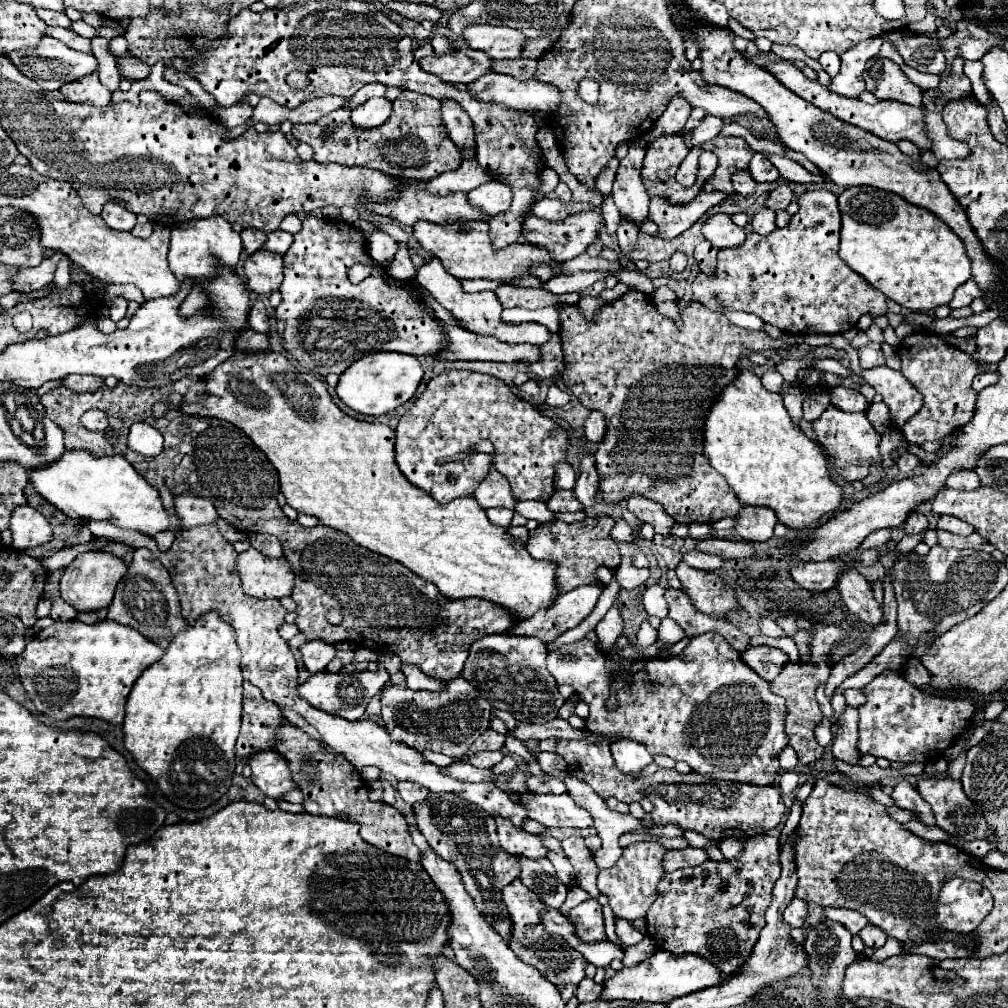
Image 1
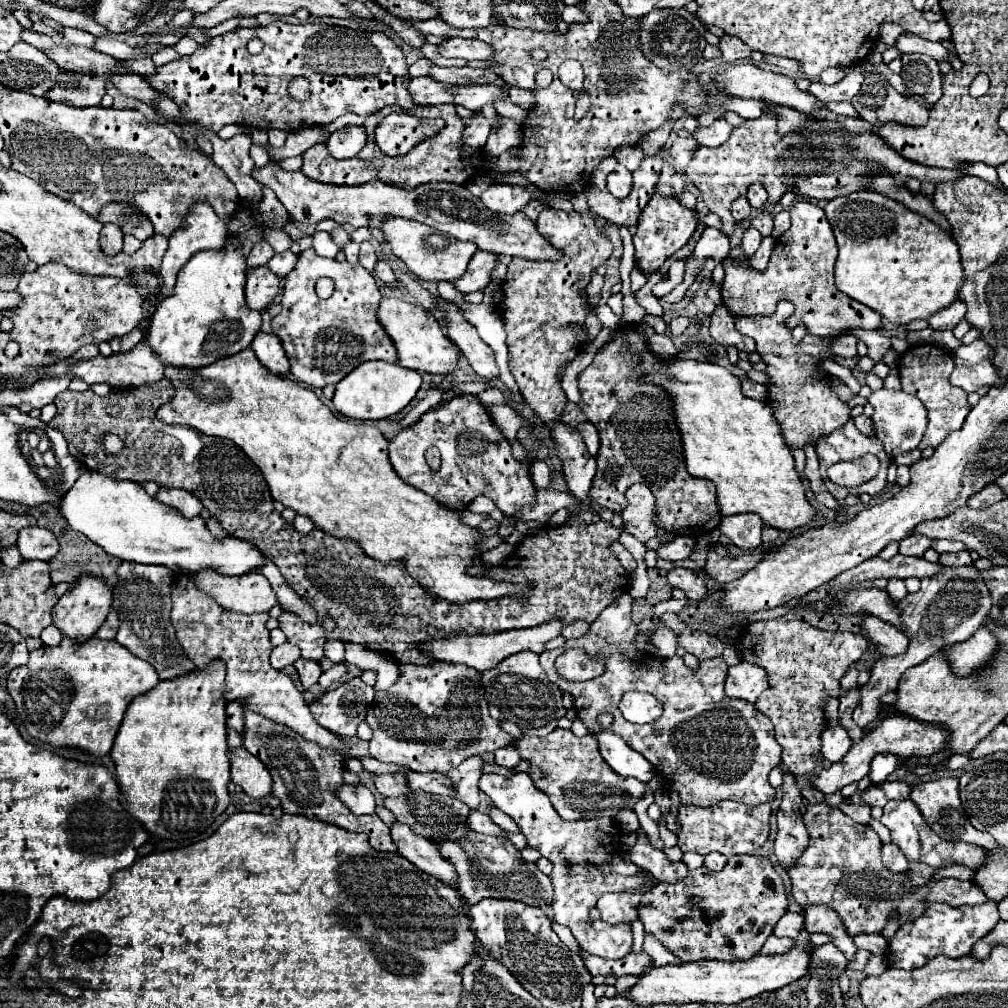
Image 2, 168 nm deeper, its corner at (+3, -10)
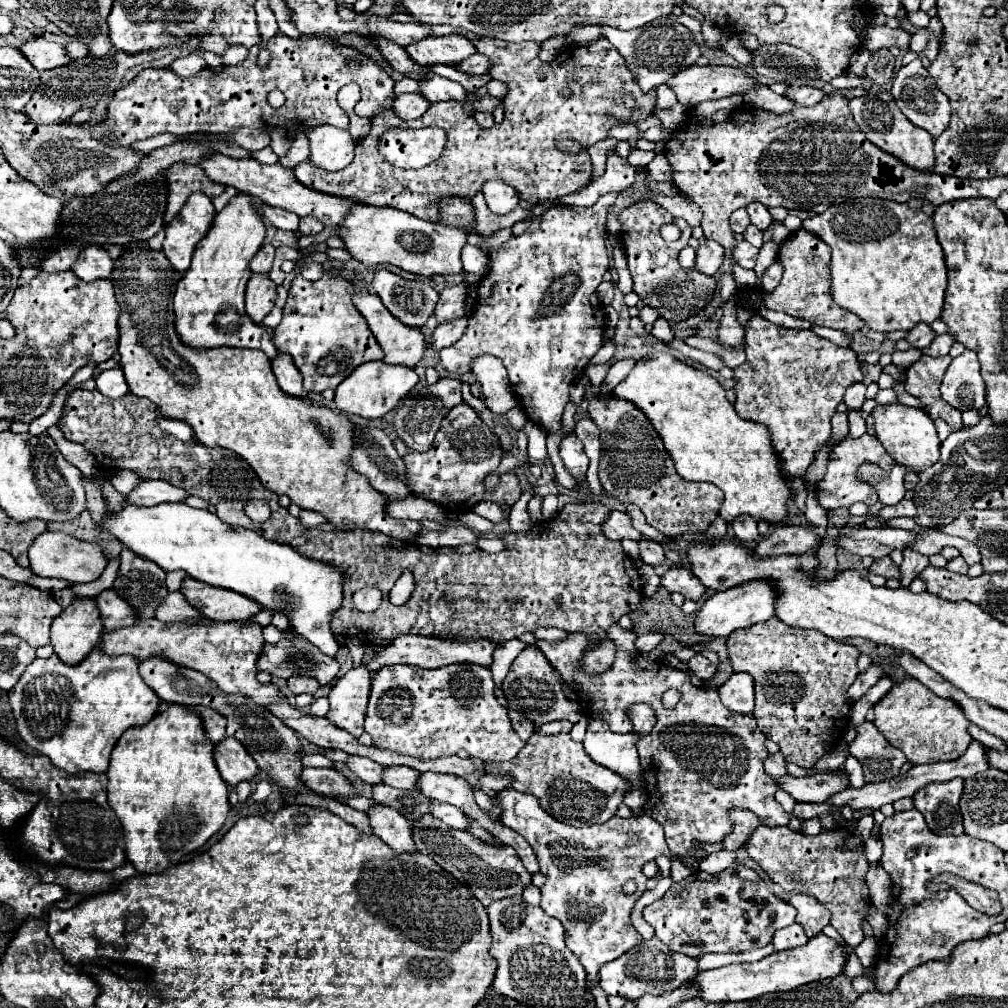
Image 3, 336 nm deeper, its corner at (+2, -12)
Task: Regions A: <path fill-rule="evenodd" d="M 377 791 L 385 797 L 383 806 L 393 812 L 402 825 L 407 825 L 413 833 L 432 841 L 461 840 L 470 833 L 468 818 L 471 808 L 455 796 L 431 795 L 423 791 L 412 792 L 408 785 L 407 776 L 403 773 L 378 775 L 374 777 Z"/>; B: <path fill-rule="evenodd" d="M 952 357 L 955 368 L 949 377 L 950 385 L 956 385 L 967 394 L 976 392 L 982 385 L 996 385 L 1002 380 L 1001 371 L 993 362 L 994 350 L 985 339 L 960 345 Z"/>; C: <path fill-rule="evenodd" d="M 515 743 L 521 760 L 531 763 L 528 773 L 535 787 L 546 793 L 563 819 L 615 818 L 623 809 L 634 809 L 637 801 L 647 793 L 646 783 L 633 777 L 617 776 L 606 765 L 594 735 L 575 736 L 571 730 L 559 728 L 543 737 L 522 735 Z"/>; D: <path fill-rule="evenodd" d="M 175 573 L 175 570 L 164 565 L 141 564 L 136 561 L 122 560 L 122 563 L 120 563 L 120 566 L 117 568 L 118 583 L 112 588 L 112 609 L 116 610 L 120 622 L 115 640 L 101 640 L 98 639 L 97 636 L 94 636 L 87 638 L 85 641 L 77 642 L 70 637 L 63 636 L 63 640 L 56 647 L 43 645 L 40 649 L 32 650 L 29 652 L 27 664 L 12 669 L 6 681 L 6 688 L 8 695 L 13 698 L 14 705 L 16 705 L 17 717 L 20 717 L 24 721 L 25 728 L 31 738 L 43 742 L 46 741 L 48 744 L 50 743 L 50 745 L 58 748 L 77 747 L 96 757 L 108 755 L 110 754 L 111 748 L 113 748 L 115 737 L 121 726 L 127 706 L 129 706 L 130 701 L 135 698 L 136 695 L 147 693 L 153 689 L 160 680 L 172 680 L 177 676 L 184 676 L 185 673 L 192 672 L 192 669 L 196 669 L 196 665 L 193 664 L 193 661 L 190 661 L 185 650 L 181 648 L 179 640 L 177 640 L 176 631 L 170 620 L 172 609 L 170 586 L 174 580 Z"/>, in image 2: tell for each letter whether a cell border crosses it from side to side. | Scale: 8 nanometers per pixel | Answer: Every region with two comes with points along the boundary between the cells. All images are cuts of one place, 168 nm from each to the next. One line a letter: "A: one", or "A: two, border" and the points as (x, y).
A: two, border (412, 792), (407, 795), (385, 798)
B: one
C: one
D: two, border (115, 639), (134, 655), (146, 660), (155, 669), (160, 679)

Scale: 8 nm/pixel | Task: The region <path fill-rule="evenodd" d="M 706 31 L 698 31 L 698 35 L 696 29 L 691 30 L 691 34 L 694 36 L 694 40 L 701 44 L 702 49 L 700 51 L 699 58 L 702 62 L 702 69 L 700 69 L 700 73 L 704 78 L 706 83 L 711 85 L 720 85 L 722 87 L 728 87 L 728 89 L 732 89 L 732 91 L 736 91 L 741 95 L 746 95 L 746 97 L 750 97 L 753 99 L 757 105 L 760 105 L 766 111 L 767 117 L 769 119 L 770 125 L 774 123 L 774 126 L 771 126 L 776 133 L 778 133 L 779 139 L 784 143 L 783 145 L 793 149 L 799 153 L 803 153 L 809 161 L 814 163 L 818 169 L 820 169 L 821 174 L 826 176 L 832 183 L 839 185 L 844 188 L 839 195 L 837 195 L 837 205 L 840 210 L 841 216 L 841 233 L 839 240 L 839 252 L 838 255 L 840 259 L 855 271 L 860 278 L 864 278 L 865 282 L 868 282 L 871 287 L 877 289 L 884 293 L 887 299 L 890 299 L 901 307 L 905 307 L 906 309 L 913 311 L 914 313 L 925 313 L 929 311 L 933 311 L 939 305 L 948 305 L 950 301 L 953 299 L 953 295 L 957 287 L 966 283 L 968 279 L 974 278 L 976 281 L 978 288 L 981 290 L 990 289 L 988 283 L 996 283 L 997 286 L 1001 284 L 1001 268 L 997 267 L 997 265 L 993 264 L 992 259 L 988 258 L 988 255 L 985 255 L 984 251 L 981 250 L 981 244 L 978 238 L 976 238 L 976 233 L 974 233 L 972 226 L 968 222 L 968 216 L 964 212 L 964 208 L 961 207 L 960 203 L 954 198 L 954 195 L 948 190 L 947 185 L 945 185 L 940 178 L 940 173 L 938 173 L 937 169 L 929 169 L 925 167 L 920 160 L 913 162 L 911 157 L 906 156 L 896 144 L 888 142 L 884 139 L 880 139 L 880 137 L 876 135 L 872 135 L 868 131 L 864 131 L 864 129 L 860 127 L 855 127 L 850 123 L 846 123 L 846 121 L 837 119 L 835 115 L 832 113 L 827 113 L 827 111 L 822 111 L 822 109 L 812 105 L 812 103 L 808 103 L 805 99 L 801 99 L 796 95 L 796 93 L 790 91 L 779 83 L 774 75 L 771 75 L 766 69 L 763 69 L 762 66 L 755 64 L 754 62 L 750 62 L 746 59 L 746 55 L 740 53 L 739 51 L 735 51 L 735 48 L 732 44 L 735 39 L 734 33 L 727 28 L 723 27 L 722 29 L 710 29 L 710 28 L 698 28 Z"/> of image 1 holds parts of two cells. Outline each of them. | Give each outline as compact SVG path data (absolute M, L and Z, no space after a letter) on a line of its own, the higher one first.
M698 28L706 31L691 30L694 40L701 44L699 58L702 62L700 73L706 83L728 87L741 95L753 99L766 111L770 125L783 145L799 153L803 153L809 161L814 163L821 174L832 183L842 188L852 186L869 186L886 190L902 199L923 207L934 213L936 217L946 223L954 234L964 243L965 251L971 261L971 274L981 290L990 289L988 283L1001 284L1001 268L993 264L992 259L981 250L981 244L972 226L968 222L968 216L964 208L954 198L940 178L937 169L925 167L920 160L913 162L906 156L896 144L888 142L860 127L855 127L846 121L837 119L832 113L801 99L796 93L790 91L779 83L774 75L771 75L762 66L750 62L746 55L735 51L732 44L734 33L727 28L710 29Z
M852 186L843 190L837 195L841 216L838 255L852 271L864 278L871 287L884 293L887 299L911 312L925 313L939 305L948 305L957 287L972 278L971 261L964 243L934 213L908 203L896 193L876 187Z

